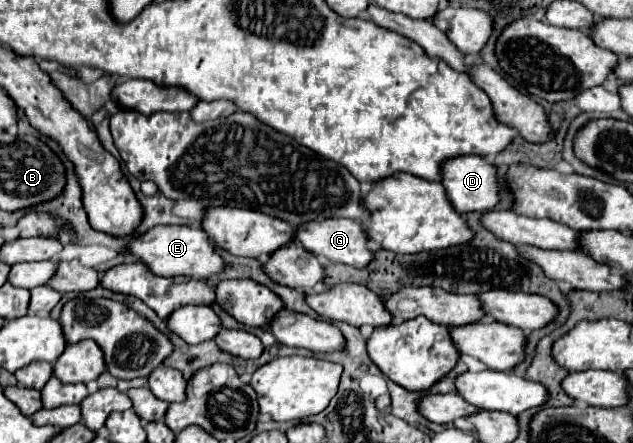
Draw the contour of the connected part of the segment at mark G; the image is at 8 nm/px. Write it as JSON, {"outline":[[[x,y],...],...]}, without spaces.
{"outline":[[[325,218],[319,222],[307,222],[303,226],[297,226],[295,240],[309,250],[311,254],[329,260],[329,262],[341,262],[349,266],[367,266],[371,260],[371,250],[367,248],[367,236],[359,222],[347,220],[347,218]]]}

